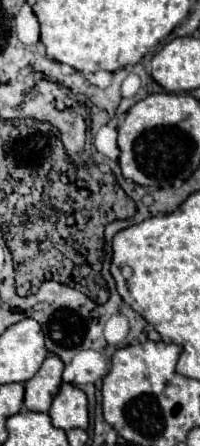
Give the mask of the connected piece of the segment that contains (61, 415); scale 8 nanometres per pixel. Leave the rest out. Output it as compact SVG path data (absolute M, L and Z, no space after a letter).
M62 383L48 415L58 429L88 429L88 401L84 391L76 385Z

